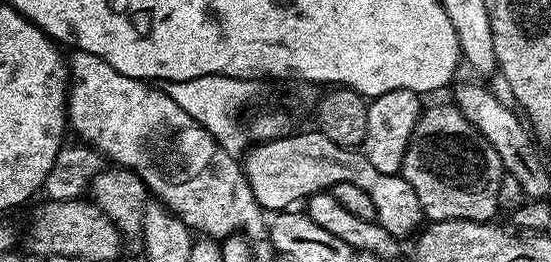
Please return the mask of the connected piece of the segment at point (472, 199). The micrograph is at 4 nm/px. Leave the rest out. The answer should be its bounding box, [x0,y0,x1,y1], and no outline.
[399,103,503,223]

